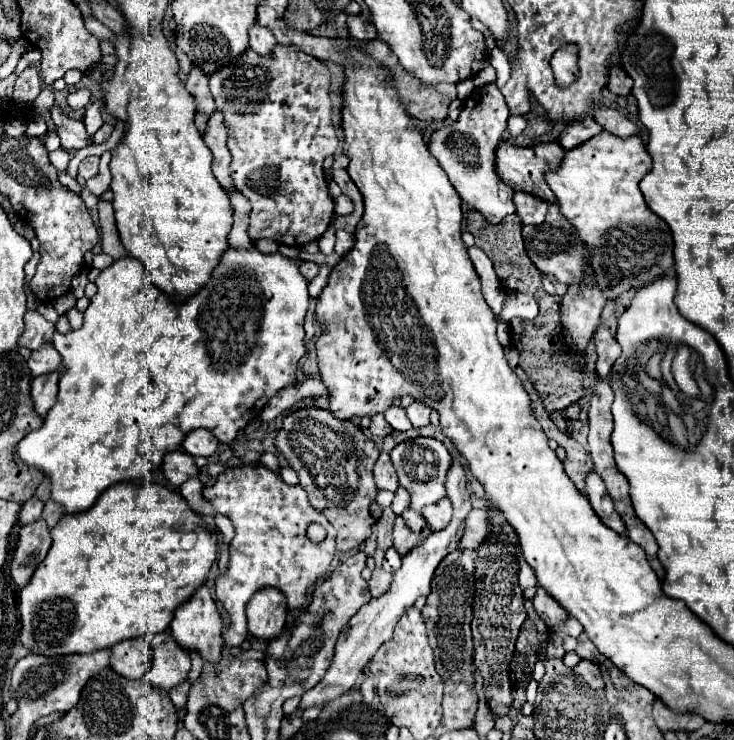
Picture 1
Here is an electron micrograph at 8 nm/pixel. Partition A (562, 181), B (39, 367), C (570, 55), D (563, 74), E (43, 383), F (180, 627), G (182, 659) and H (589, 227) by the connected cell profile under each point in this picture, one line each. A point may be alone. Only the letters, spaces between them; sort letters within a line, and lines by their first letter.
A H
B
C D
E
F
G

